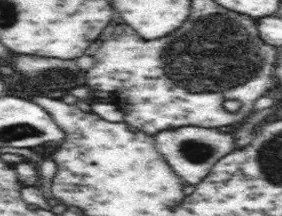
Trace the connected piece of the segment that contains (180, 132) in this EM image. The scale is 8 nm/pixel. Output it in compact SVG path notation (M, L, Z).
M184 125L178 129L160 131L154 135L154 141L156 141L156 149L166 157L166 161L172 165L176 175L182 177L190 185L200 183L200 179L208 175L208 171L220 157L234 151L234 137L230 133L220 133L216 129L204 129L195 125Z

